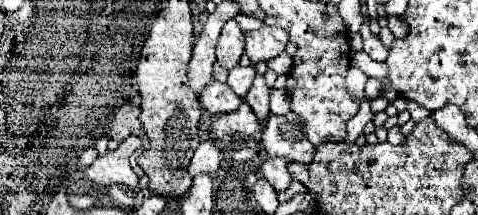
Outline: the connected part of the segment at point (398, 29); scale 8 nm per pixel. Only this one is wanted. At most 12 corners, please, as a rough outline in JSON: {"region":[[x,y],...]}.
{"region":[[388,16],[388,28],[396,38],[406,36],[408,24],[398,16]]}

